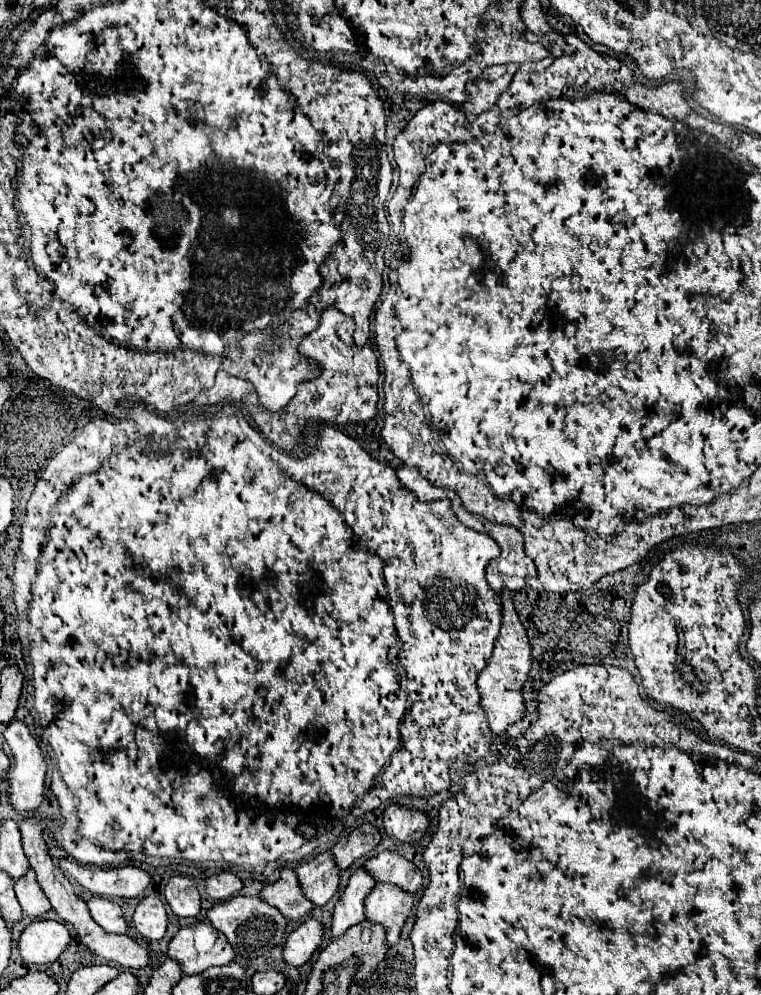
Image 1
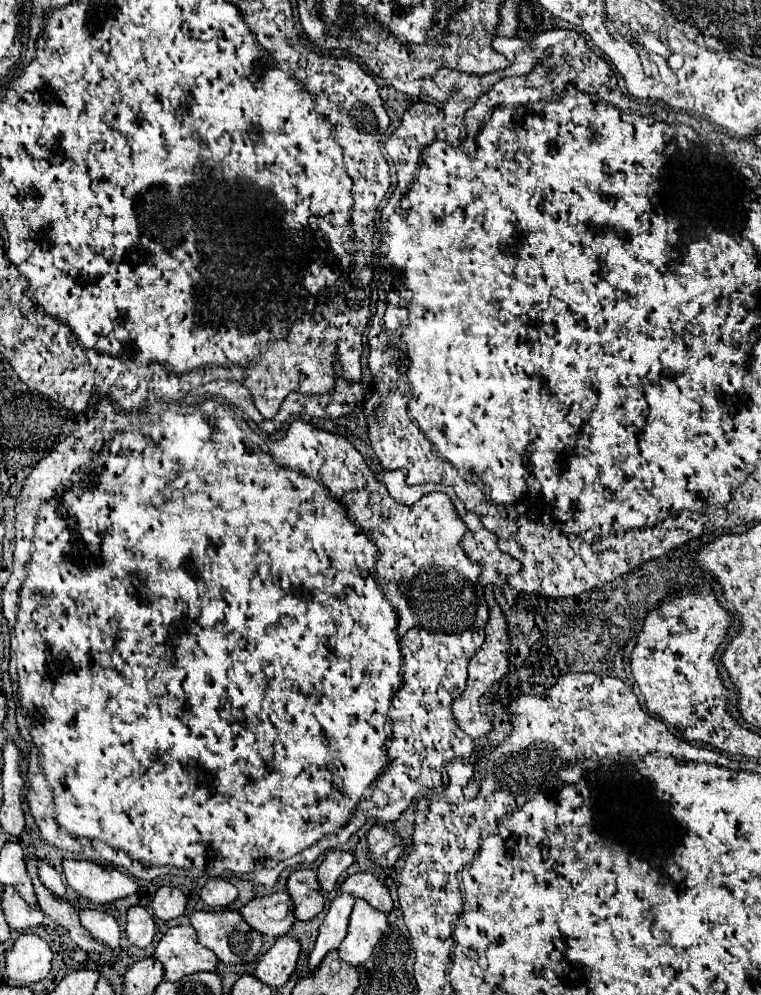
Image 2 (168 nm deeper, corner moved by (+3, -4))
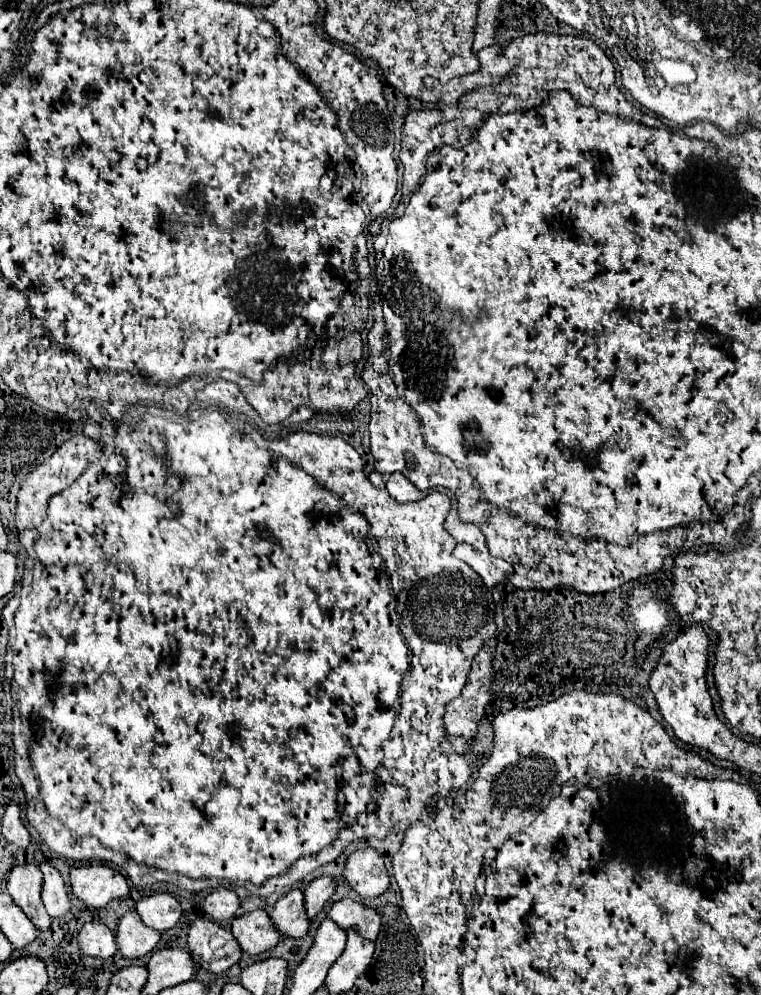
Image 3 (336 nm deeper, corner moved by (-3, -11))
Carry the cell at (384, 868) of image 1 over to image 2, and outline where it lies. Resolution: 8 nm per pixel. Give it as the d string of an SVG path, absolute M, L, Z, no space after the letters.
M360 872L360 874L348 876L342 882L340 890L348 892L348 894L354 894L356 898L368 900L374 908L378 908L382 912L392 912L394 910L394 902L392 902L388 886L382 880L372 880L370 872Z

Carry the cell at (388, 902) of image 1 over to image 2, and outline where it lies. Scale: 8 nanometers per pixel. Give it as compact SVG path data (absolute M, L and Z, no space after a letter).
M358 898L350 914L348 934L340 944L340 958L354 966L362 966L370 958L374 946L384 936L388 926L386 912L380 912L366 900Z

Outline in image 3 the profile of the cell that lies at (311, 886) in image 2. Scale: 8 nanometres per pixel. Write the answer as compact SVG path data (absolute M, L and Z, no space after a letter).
M292 889L288 895L280 897L268 915L278 933L284 937L300 939L308 933L310 921L304 911L304 895L300 889Z

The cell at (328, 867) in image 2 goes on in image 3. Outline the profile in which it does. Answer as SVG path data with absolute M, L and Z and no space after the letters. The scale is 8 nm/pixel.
M318 877L304 889L304 907L310 921L322 911L322 907L326 905L334 889L336 889L336 883L332 877Z

